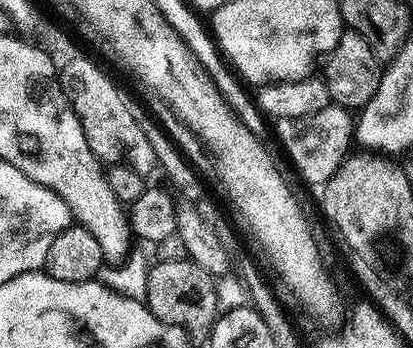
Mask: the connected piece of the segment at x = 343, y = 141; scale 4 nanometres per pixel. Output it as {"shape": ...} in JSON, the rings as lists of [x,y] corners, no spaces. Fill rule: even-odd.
{"shape":[[[329,104],[322,108],[322,112],[314,112],[310,116],[278,118],[275,119],[274,126],[293,168],[300,173],[301,180],[316,188],[323,187],[325,182],[335,176],[338,168],[349,157],[348,149],[354,146],[354,114],[346,106]]]}

